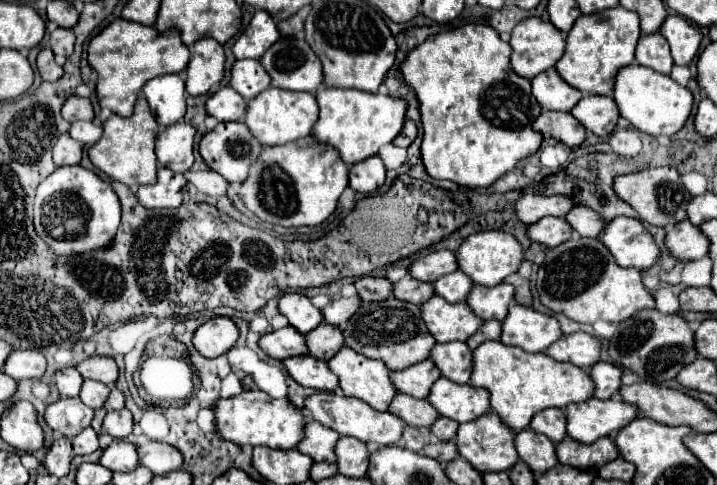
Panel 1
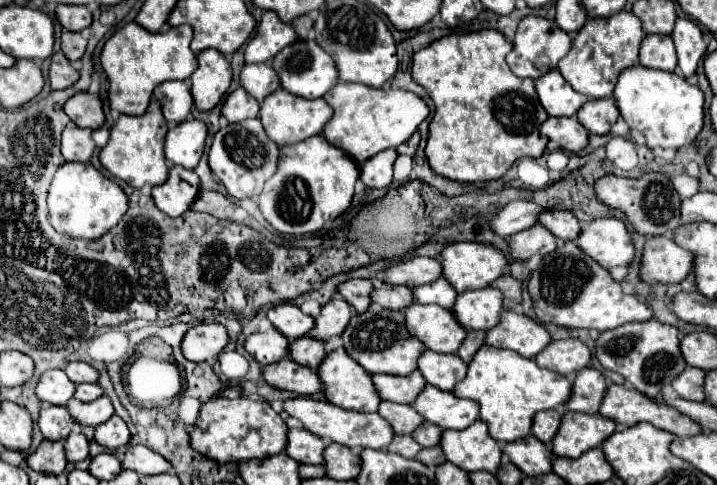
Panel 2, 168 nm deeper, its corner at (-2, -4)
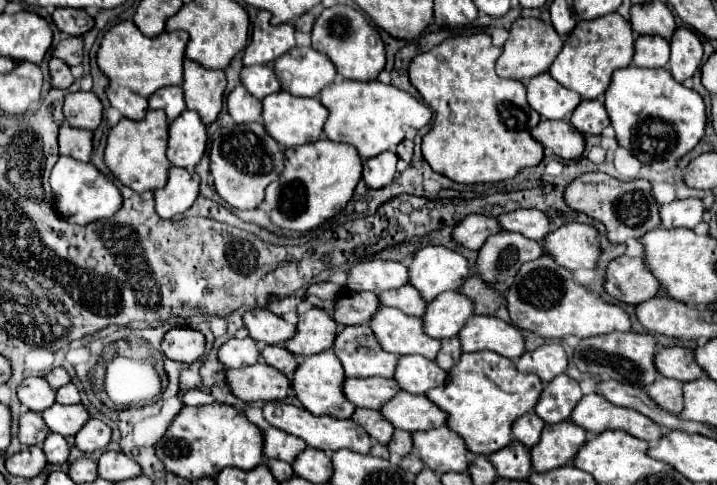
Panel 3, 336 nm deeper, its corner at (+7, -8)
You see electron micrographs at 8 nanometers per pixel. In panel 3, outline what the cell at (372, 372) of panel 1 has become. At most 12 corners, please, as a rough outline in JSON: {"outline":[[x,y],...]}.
{"outline":[[327,350],[305,358],[291,382],[319,416],[351,418],[343,366]]}

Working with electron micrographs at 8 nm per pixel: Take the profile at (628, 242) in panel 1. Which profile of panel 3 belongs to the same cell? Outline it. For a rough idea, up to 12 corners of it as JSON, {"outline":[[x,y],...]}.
{"outline":[[563,224],[543,244],[569,270],[597,268],[599,230]]}

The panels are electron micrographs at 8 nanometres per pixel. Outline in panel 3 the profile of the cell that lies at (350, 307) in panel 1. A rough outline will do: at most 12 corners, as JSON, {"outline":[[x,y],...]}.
{"outline":[[325,310],[299,314],[297,332],[285,342],[295,356],[325,352],[337,324]]}

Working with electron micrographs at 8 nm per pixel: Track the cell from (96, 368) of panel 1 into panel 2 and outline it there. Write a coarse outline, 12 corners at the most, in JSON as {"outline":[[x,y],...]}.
{"outline":[[68,362],[64,372],[74,384],[98,382],[88,362]]}

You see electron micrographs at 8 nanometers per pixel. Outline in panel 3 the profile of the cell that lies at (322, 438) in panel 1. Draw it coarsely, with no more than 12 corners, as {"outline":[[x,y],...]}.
{"outline":[[263,430],[265,456],[295,462],[307,448],[303,440],[279,432]]}

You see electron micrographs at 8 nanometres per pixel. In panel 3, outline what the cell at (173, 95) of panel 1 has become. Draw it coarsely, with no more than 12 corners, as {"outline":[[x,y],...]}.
{"outline":[[181,86],[159,88],[149,98],[151,110],[165,110],[173,122],[183,110]]}

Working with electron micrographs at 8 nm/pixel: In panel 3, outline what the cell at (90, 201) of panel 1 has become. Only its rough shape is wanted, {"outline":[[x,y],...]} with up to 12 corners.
{"outline":[[61,156],[49,184],[57,212],[87,226],[121,194],[91,162]]}

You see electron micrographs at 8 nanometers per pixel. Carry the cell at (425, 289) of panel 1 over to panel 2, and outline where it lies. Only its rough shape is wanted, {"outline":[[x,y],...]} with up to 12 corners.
{"outline":[[384,284],[370,300],[388,310],[402,310],[412,302],[410,288]]}

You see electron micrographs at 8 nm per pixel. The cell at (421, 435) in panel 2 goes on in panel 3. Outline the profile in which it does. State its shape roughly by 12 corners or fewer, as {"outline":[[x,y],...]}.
{"outline":[[395,430],[389,452],[407,456],[413,452],[411,434]]}

